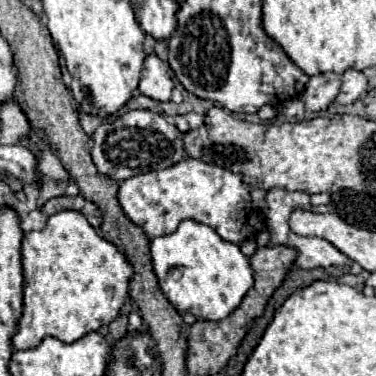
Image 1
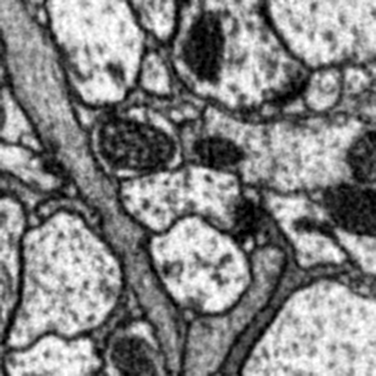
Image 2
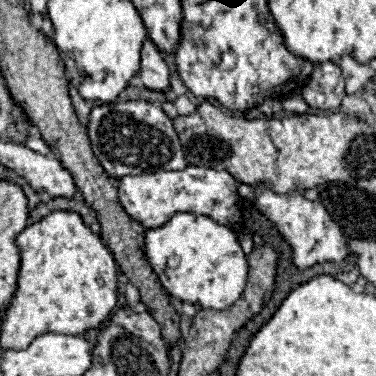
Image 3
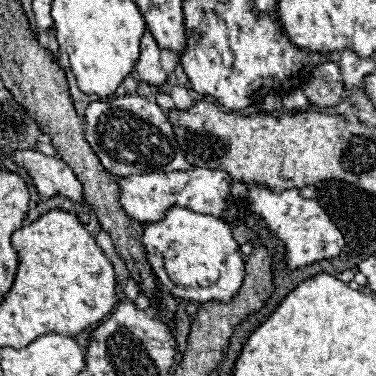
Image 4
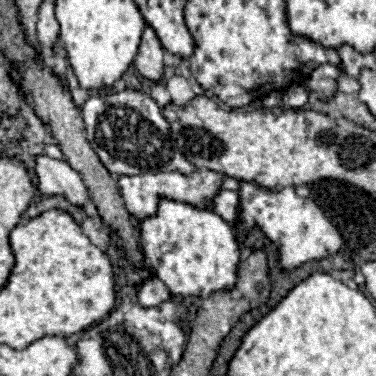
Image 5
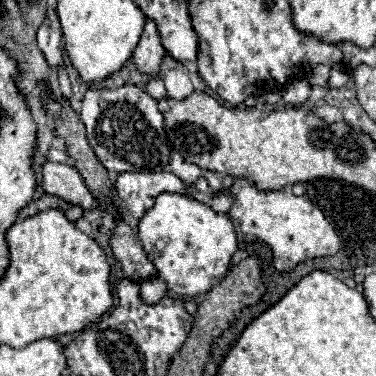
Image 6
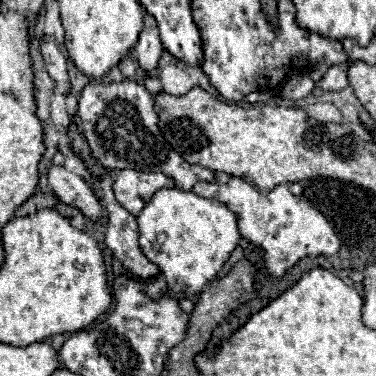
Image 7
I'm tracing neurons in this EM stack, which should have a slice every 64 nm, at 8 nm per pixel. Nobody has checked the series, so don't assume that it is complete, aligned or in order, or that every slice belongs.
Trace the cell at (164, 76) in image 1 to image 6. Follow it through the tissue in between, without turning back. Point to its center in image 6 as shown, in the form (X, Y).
(149, 54)

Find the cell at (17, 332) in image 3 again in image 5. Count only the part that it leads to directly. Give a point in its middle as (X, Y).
(61, 283)

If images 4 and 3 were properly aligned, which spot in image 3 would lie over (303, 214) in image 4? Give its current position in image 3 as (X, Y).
(303, 214)

